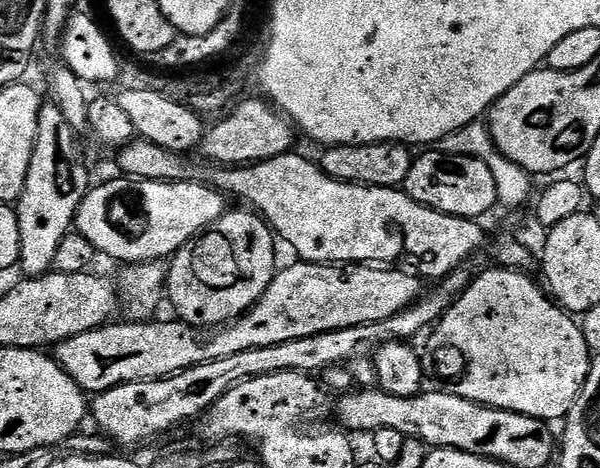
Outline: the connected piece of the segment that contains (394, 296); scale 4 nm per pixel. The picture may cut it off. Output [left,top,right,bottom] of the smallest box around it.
[55,260,422,394]

